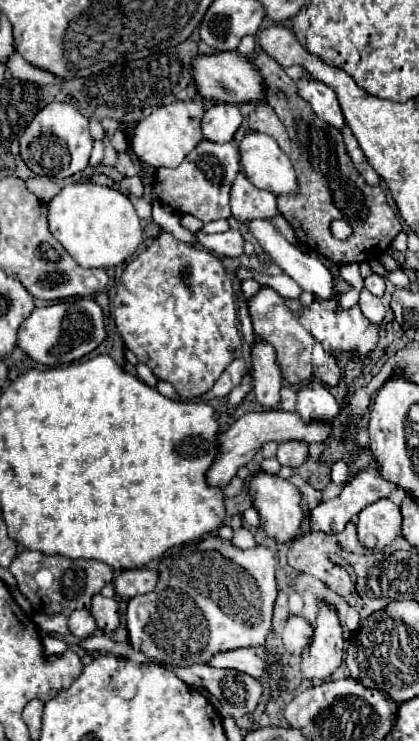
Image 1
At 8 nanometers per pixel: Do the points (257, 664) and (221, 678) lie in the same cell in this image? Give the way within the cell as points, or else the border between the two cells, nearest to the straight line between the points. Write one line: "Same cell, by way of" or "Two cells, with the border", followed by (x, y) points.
Two cells, with the border (206, 663), (210, 668), (235, 669), (235, 671), (246, 673), (247, 675), (250, 675), (251, 677), (254, 677), (255, 679), (259, 680)

